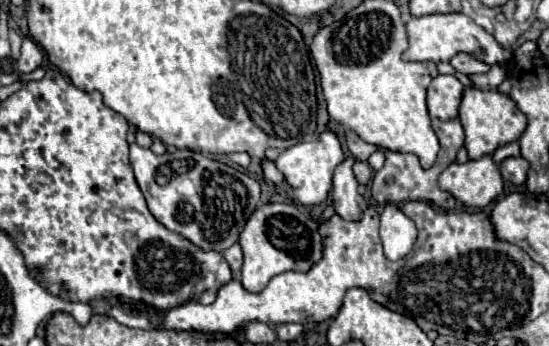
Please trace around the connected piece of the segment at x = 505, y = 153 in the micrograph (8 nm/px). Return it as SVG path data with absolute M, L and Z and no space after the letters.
M510 142L510 144L500 146L500 148L492 154L492 158L494 158L494 162L500 164L504 158L508 158L508 156L512 156L512 154L520 154L520 146L518 146L518 142Z

